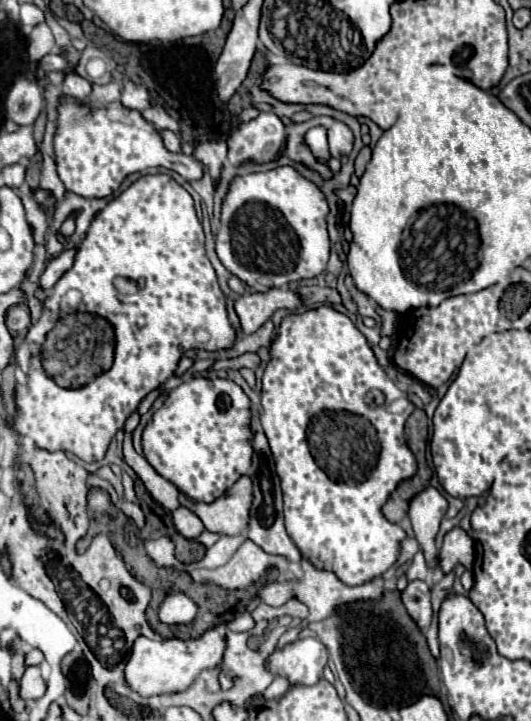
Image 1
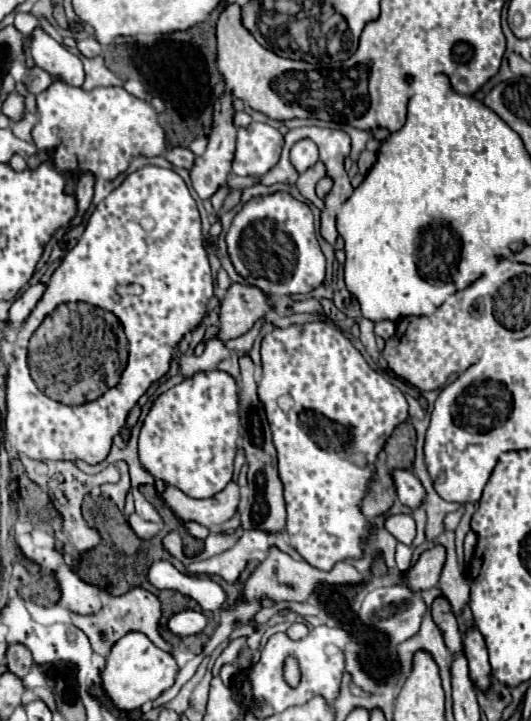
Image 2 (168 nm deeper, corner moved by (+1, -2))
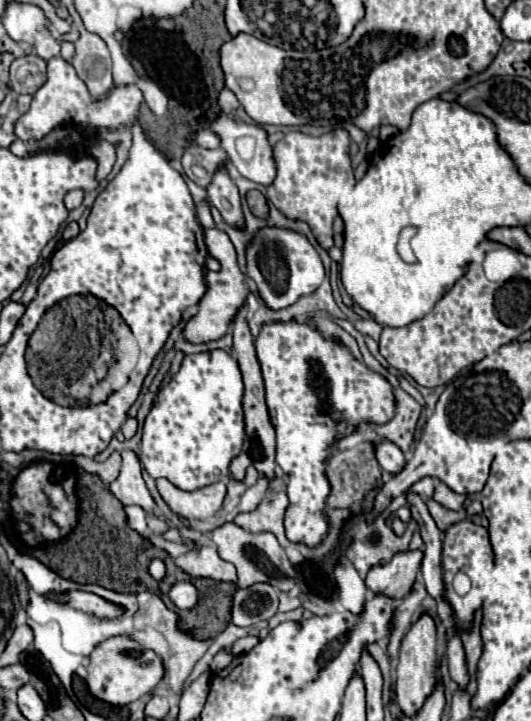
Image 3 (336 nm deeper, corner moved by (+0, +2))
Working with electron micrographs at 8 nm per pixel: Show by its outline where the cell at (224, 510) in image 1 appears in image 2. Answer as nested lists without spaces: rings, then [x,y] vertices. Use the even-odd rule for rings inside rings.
[[[229,482],[229,486],[225,486],[225,490],[221,490],[221,494],[215,494],[205,500],[195,500],[195,498],[189,498],[187,494],[183,494],[179,488],[167,486],[161,496],[163,496],[165,504],[171,510],[175,510],[175,516],[179,516],[183,522],[193,520],[193,522],[199,522],[209,528],[215,524],[223,524],[235,516],[239,498],[241,498],[241,490],[239,490],[237,482]]]

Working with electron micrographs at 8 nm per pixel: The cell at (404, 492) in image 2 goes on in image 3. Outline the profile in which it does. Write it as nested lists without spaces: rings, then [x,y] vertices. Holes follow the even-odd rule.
[[[380,438],[380,440],[374,442],[374,450],[376,450],[376,458],[378,458],[380,466],[386,472],[398,474],[398,470],[402,470],[404,454],[402,454],[402,450],[394,442],[390,442],[386,438]]]

